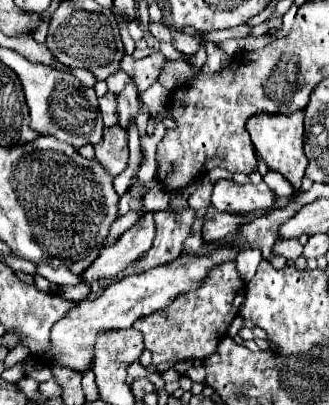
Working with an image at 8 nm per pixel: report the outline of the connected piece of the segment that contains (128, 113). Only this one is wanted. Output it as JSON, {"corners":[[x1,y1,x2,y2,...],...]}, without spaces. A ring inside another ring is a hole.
{"corners":[[130,81,118,95,118,117,120,117,118,125,128,129,130,119,134,119,136,113,138,113,138,89,136,89,136,83]]}

